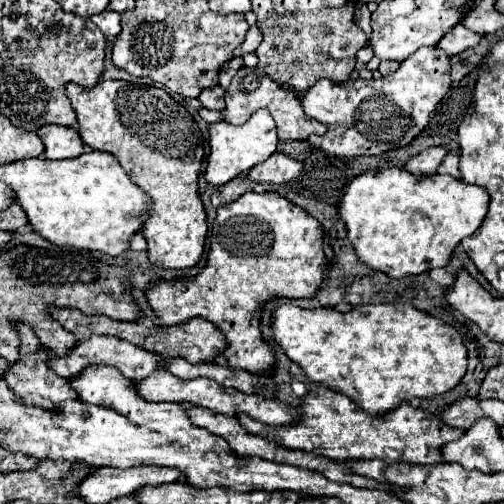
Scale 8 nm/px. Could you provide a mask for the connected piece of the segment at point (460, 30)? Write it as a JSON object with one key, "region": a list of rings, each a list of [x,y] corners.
{"region":[[[458,25],[440,39],[438,47],[444,49],[448,55],[458,55],[470,47],[476,47],[482,41],[482,37],[484,37],[482,33],[474,33],[474,31],[466,29],[464,25]]]}

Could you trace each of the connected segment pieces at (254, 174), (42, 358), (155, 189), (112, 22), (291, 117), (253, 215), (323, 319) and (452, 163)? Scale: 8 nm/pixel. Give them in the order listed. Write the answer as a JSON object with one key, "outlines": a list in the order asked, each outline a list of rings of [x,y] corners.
{"outlines":[[[[274,153],[264,163],[252,167],[252,171],[248,171],[248,179],[256,183],[288,183],[302,173],[302,167],[302,161],[286,157],[284,153]]],[[[18,323],[18,333],[20,333],[20,359],[14,363],[14,367],[2,377],[18,395],[26,405],[36,405],[36,407],[46,407],[50,411],[56,411],[56,407],[60,407],[62,401],[68,399],[78,399],[76,391],[72,391],[70,381],[56,375],[54,371],[50,371],[48,367],[48,349],[40,343],[40,339],[36,339],[36,333],[32,331],[32,327]]],[[[100,81],[92,89],[84,89],[80,85],[68,83],[66,95],[72,101],[72,107],[78,115],[78,133],[82,141],[92,149],[116,155],[116,159],[120,161],[124,171],[132,177],[132,181],[152,197],[150,217],[142,229],[142,235],[148,241],[150,261],[162,269],[196,267],[204,253],[206,231],[208,231],[204,203],[198,193],[198,175],[202,171],[202,161],[206,151],[204,151],[202,131],[198,129],[188,109],[164,89],[134,85],[126,81]]],[[[104,11],[100,15],[92,15],[90,17],[92,23],[96,23],[100,27],[100,31],[108,37],[108,41],[114,41],[116,35],[120,35],[120,13],[114,11]]],[[[242,67],[228,91],[226,91],[226,109],[222,111],[222,117],[226,123],[232,123],[232,125],[244,125],[252,113],[256,113],[258,109],[270,109],[270,115],[274,117],[276,125],[278,125],[278,137],[280,141],[306,141],[312,133],[316,135],[322,135],[326,131],[324,123],[316,121],[316,119],[308,119],[302,111],[302,103],[300,99],[296,97],[296,93],[292,89],[284,89],[282,85],[278,85],[272,77],[268,77],[262,69],[254,67]]],[[[246,193],[240,199],[218,207],[218,217],[210,235],[208,265],[190,279],[174,279],[154,283],[146,297],[158,315],[162,325],[186,323],[192,317],[202,317],[212,321],[226,335],[230,347],[224,351],[224,359],[232,369],[246,369],[250,373],[264,373],[274,365],[274,351],[264,341],[260,331],[260,305],[270,299],[290,297],[290,299],[312,299],[322,281],[326,279],[324,267],[328,265],[324,253],[324,231],[320,223],[306,213],[302,207],[294,205],[278,193]]],[[[280,305],[272,331],[310,381],[348,395],[370,415],[386,415],[402,401],[442,395],[462,381],[468,367],[468,349],[460,333],[412,305],[358,305],[348,313]]],[[[446,155],[438,173],[446,173],[446,175],[452,175],[452,177],[460,177],[460,171],[458,171],[458,163],[460,163],[460,157],[458,155]]]]}

